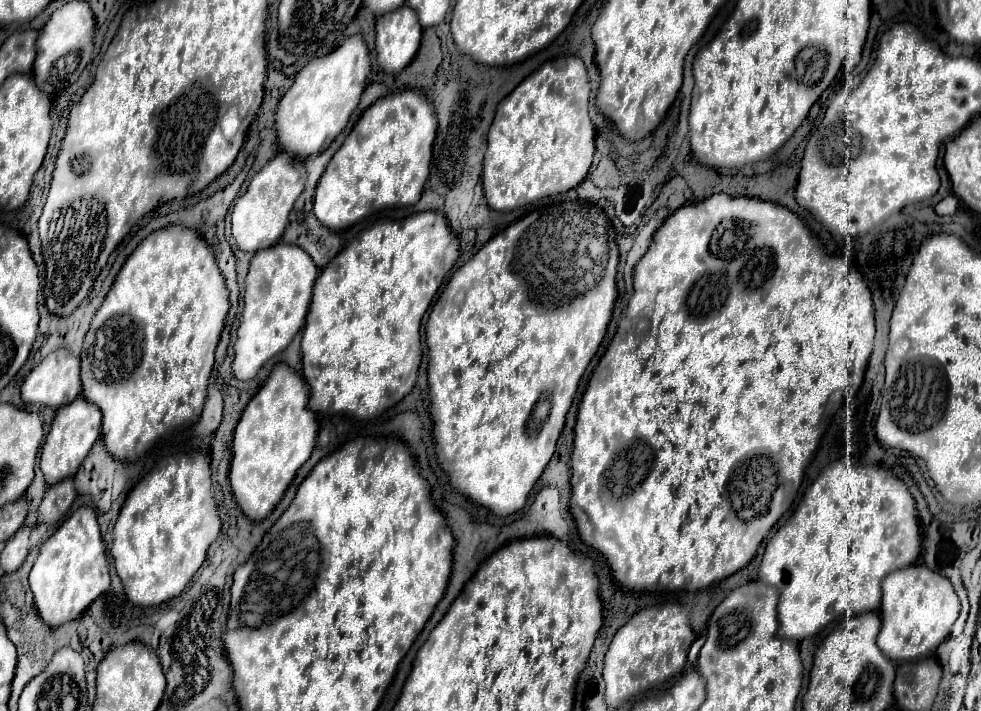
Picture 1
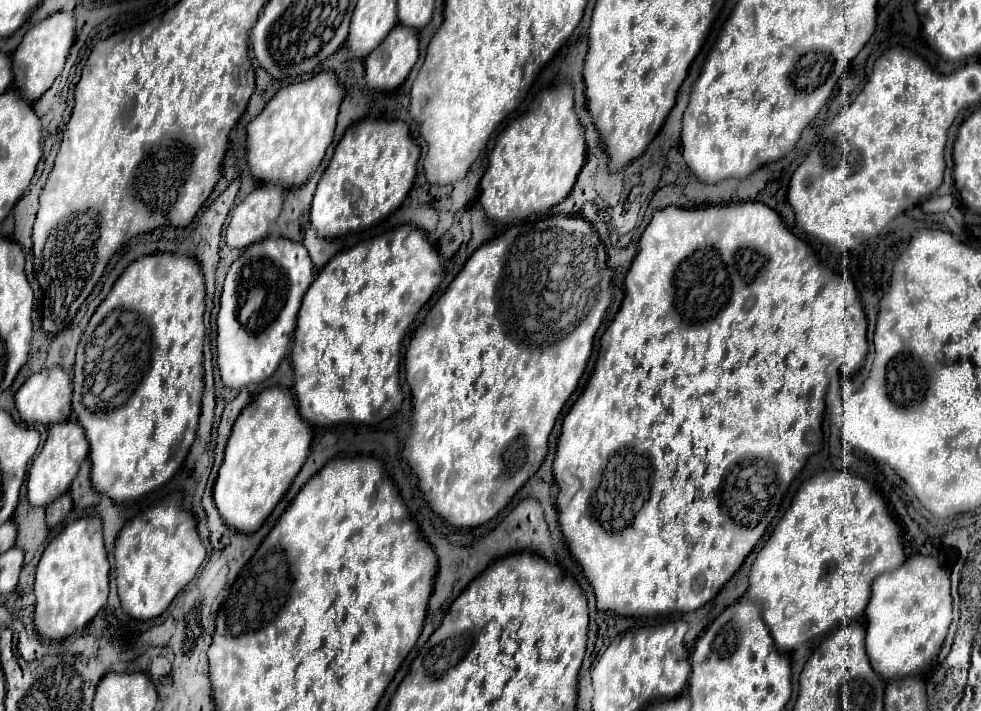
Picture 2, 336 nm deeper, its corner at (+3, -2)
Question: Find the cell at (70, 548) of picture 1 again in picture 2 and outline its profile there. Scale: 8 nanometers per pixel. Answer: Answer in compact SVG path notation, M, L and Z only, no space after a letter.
M95 516L79 518L63 528L45 548L35 578L35 628L41 636L61 640L85 628L105 606L109 594L109 562L103 546L101 520Z

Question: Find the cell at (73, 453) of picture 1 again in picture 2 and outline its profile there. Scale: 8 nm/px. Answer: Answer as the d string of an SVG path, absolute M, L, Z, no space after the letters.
M67 420L61 424L49 426L49 436L43 444L41 454L33 460L29 476L27 476L27 498L33 506L47 506L61 494L65 494L73 482L73 478L79 472L81 462L89 454L89 442L85 438L85 430L81 430L81 424L75 420Z

